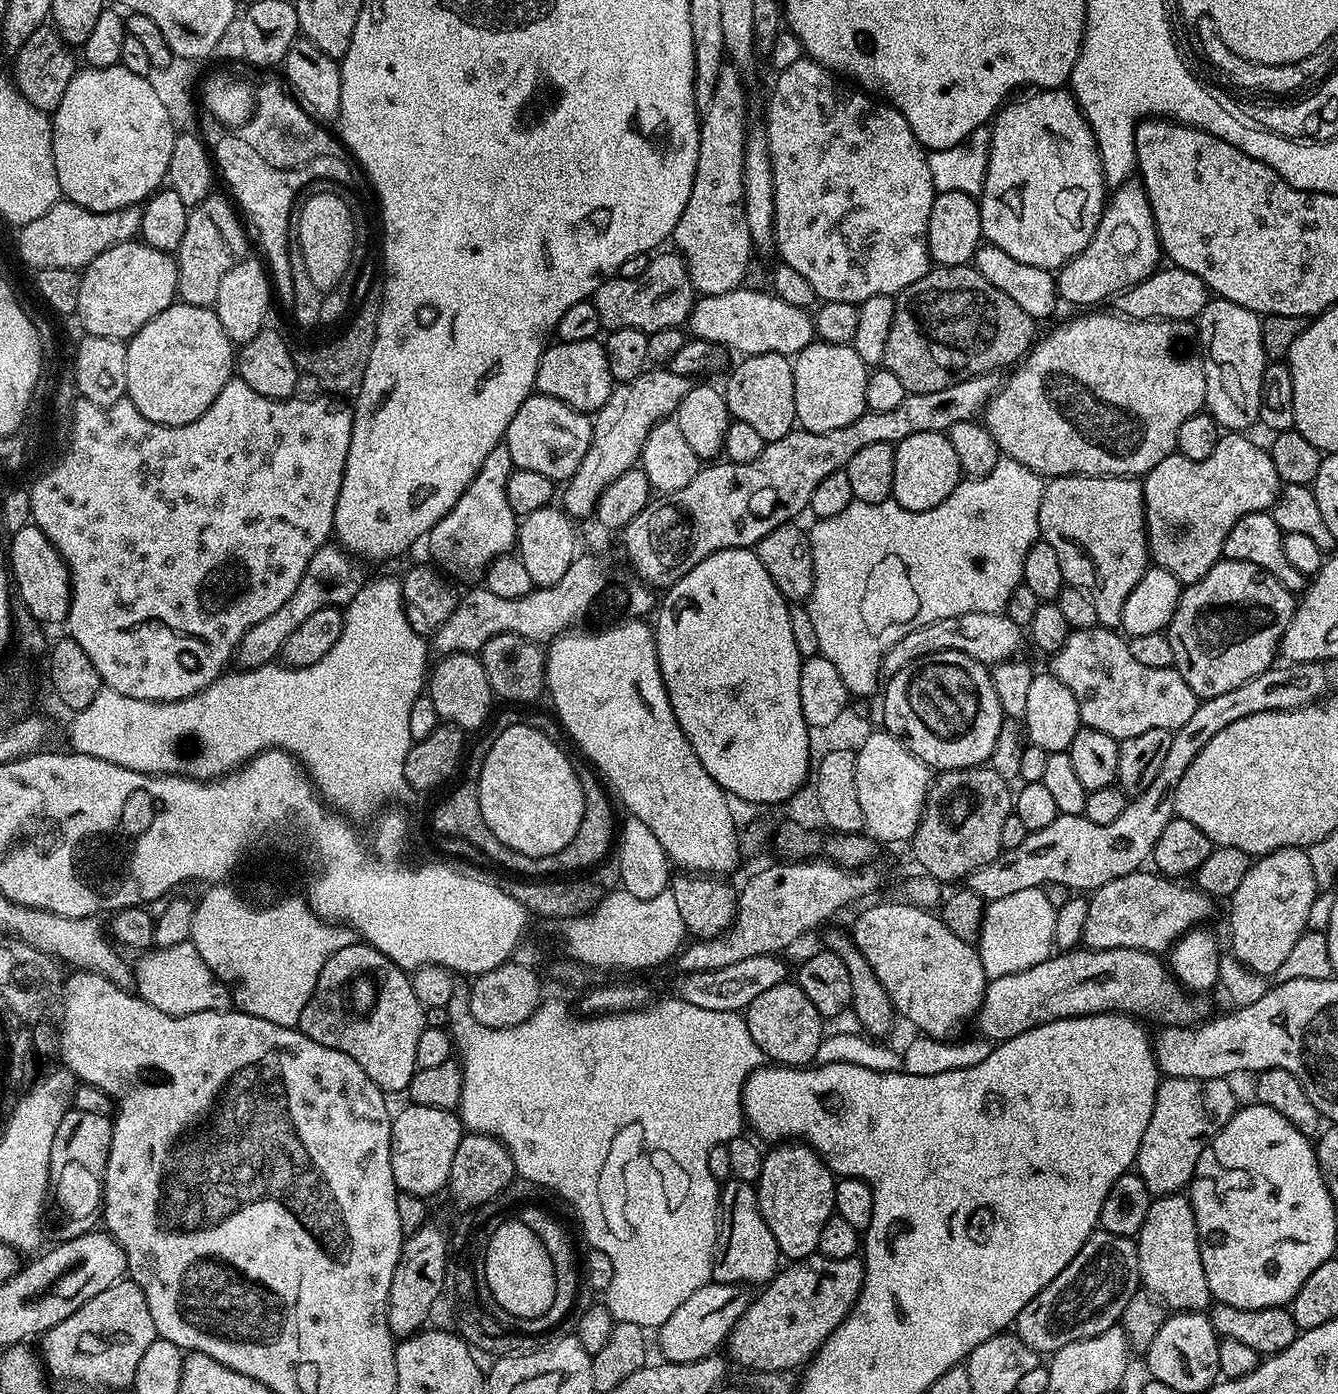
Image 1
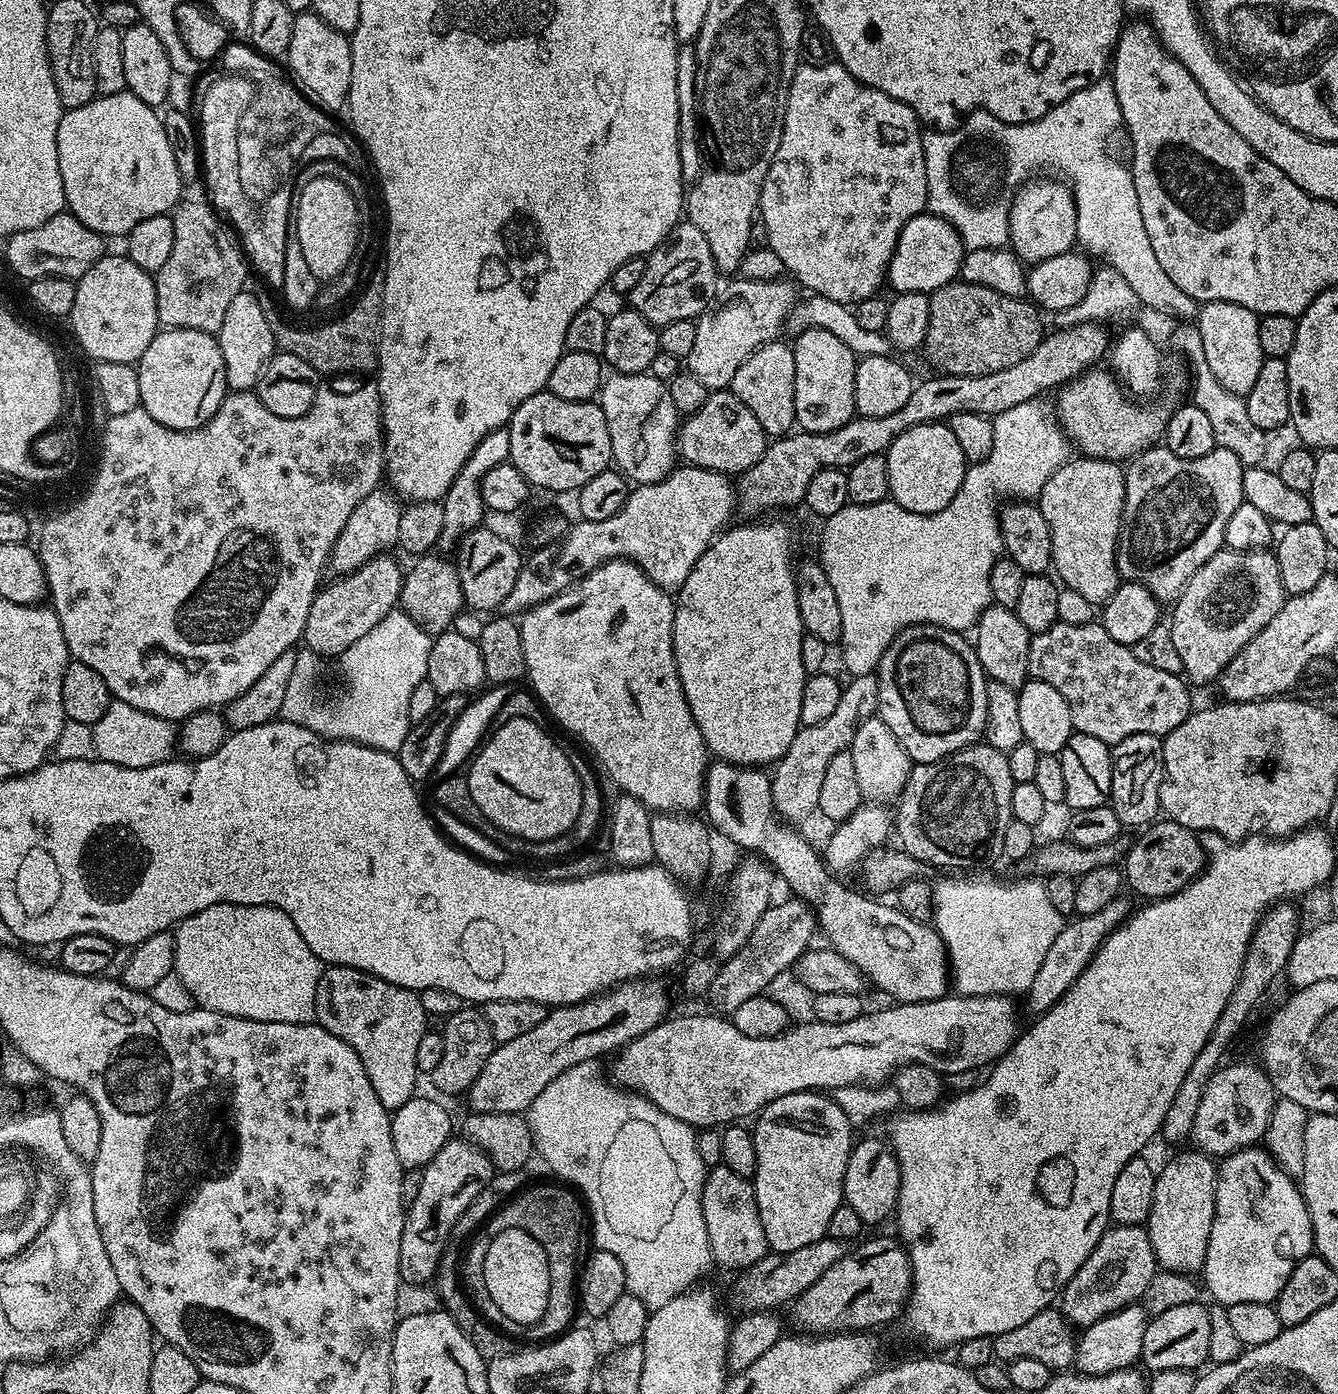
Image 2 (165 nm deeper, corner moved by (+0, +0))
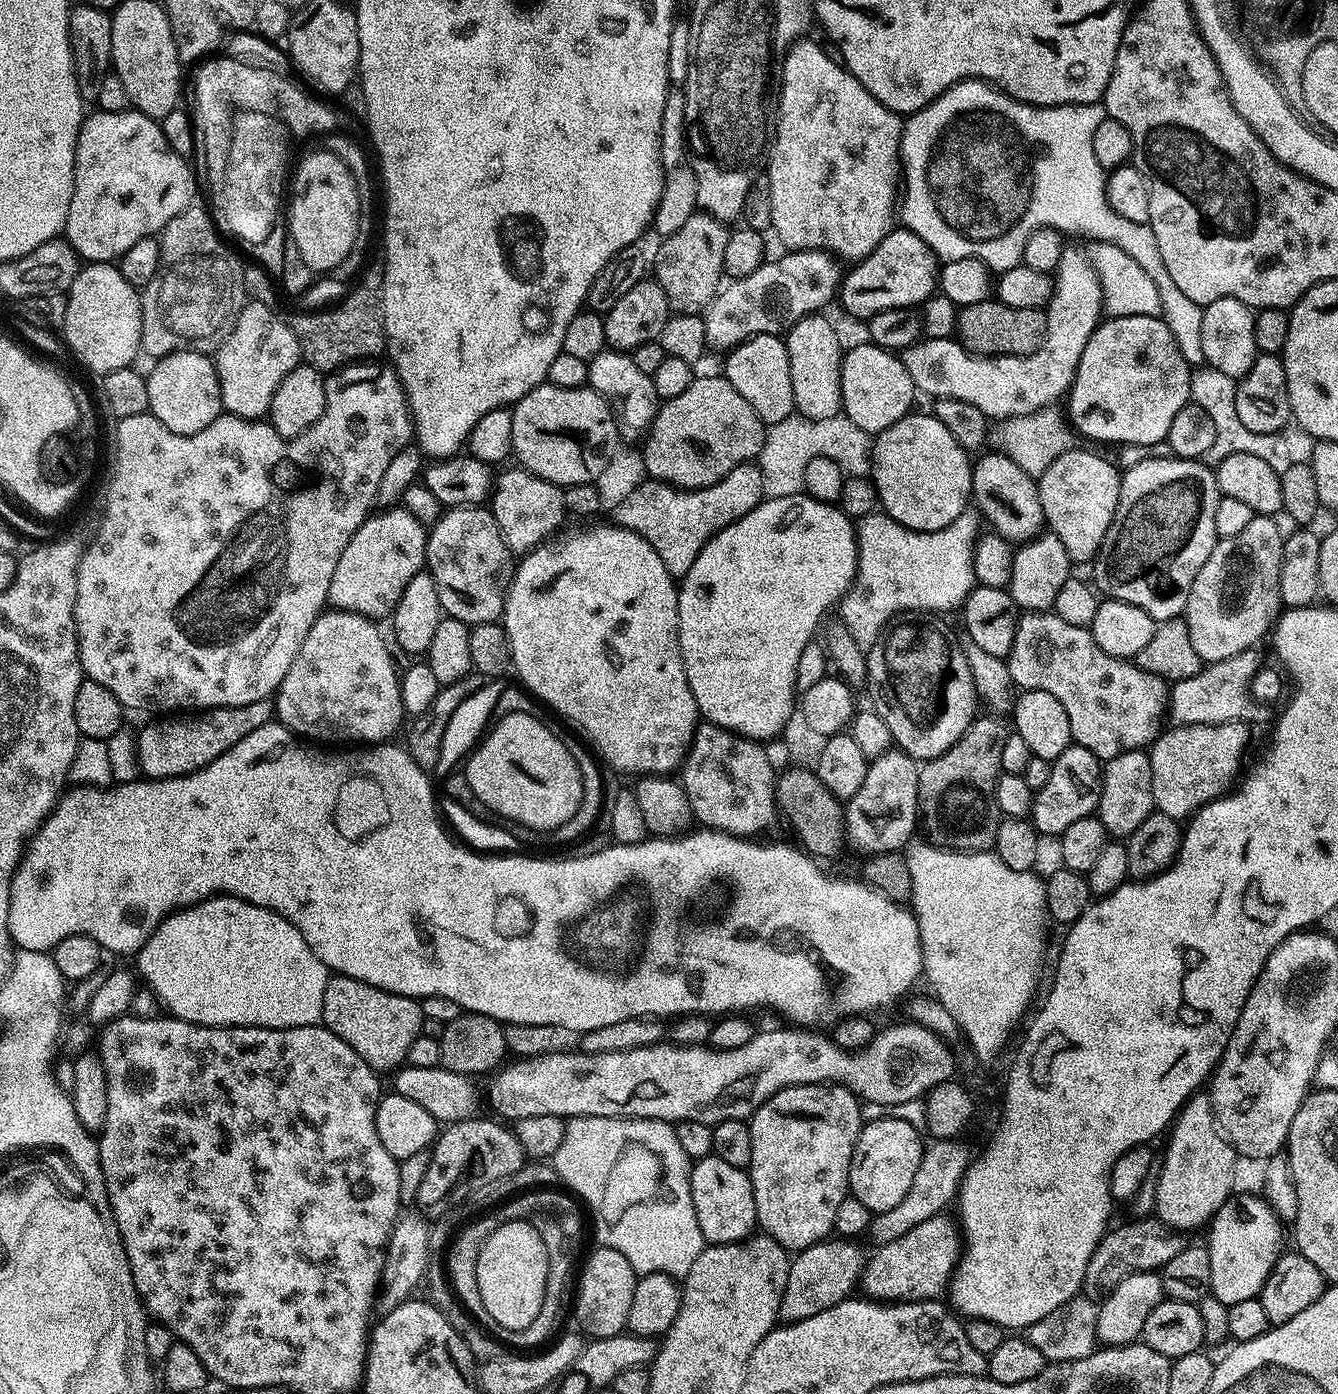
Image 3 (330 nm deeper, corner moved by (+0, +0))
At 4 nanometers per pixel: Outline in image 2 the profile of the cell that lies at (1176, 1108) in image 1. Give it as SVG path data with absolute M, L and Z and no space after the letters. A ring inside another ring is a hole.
M1259 1063L1253 1064L1229 1064L1219 1067L1209 1080L1202 1100L1199 1103L1198 1114L1195 1115L1191 1143L1199 1151L1213 1158L1223 1158L1240 1151L1241 1148L1250 1148L1259 1145L1264 1138L1264 1132L1268 1129L1270 1114L1274 1110L1278 1093L1276 1087L1270 1082L1263 1067Z

